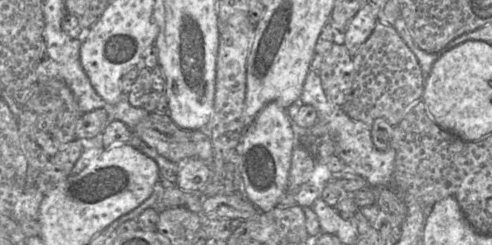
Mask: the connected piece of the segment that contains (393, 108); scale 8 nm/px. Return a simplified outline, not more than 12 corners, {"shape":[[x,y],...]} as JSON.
{"shape":[[377,20],[341,108],[395,127],[421,100],[420,65]]}

